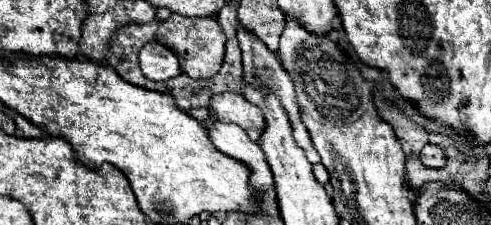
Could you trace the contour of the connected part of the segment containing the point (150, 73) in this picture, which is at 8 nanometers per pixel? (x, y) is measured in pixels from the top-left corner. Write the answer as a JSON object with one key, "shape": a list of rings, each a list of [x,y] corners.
{"shape":[[[157,41],[145,43],[145,47],[139,53],[139,65],[143,75],[153,81],[165,81],[181,73],[179,59],[173,55],[173,51],[169,51]]]}

